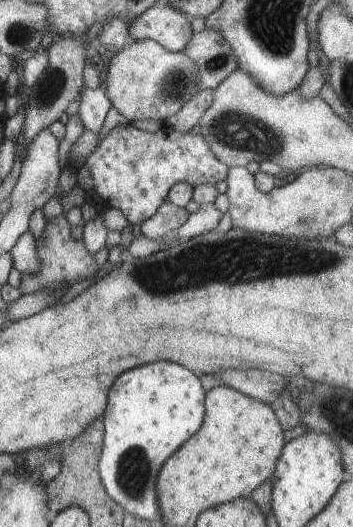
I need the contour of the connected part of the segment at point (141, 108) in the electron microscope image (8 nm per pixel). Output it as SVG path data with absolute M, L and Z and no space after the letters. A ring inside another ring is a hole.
M153 39L129 40L109 60L105 94L129 123L138 119L164 121L200 90L197 65L182 52L169 52Z

